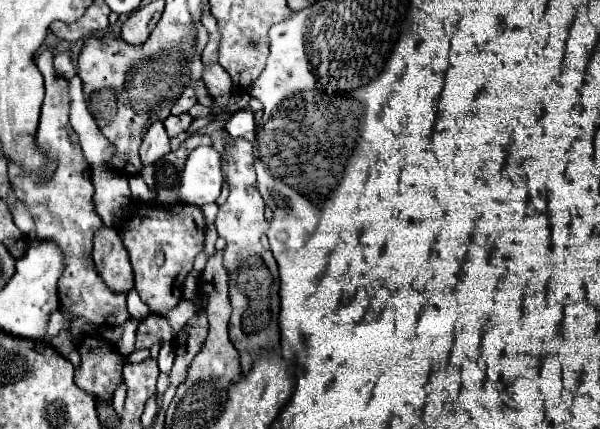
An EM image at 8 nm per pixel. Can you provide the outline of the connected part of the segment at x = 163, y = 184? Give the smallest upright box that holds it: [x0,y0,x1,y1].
[156,135,210,205]

